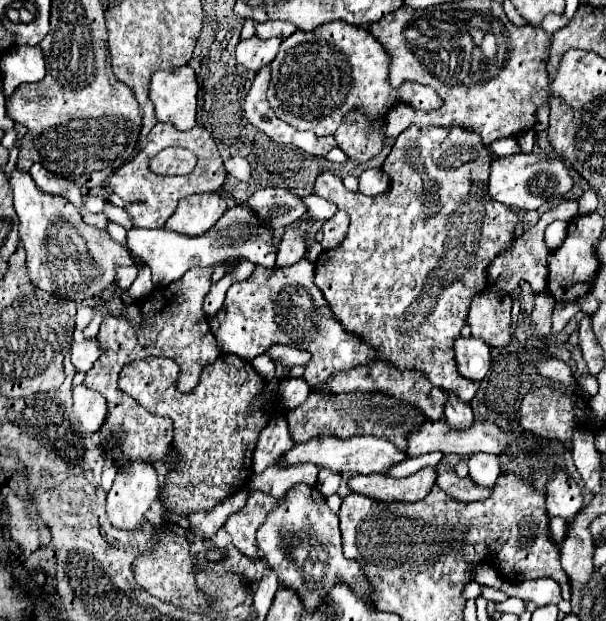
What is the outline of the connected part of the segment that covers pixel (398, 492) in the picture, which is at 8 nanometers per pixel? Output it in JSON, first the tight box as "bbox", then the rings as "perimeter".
{"bbox":[346,467,436,501],"perimeter":[[[424,467],[410,477],[396,479],[388,475],[352,475],[346,483],[354,493],[366,495],[374,501],[420,501],[436,481],[434,467]]]}

